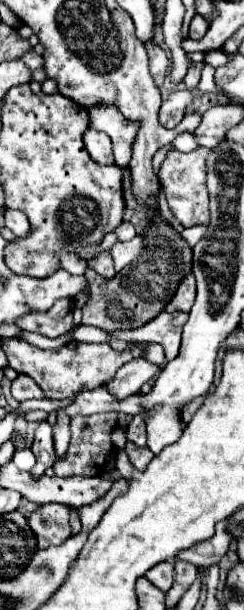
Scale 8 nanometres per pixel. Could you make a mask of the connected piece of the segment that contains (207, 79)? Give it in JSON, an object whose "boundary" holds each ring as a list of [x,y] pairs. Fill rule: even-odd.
{"boundary":[[[204,65],[204,69],[202,69],[202,79],[200,79],[200,83],[198,83],[198,91],[200,91],[200,93],[224,95],[224,91],[218,89],[218,85],[214,85],[214,67]]]}

